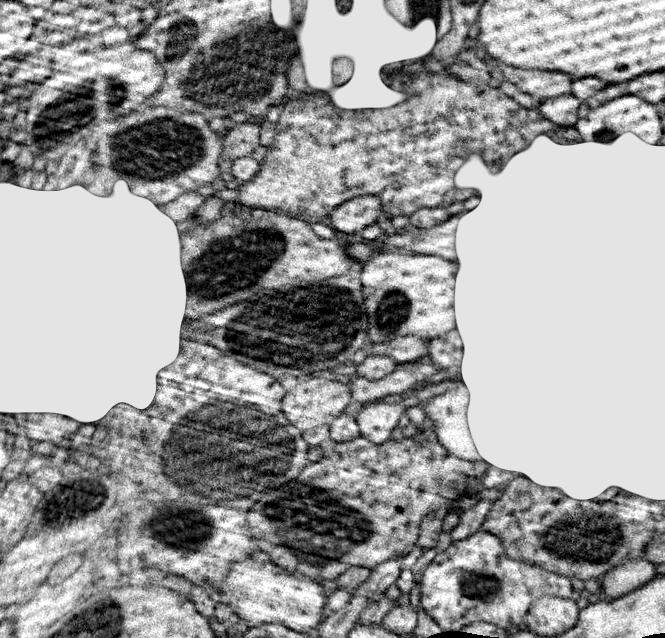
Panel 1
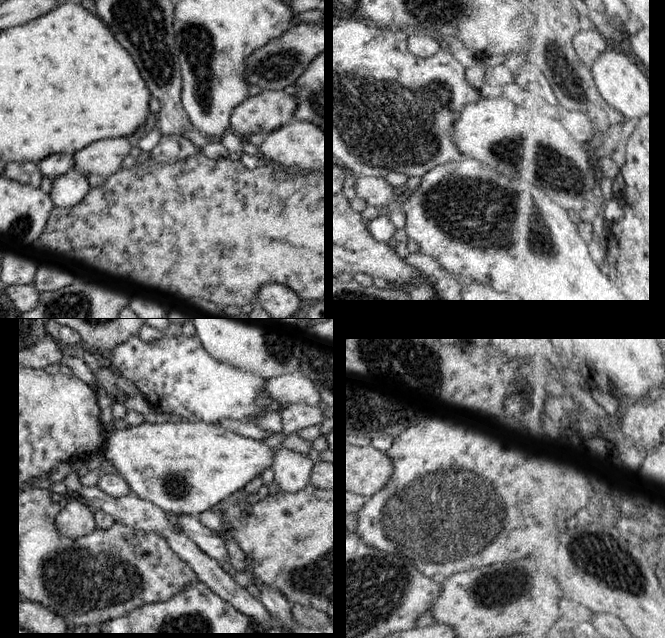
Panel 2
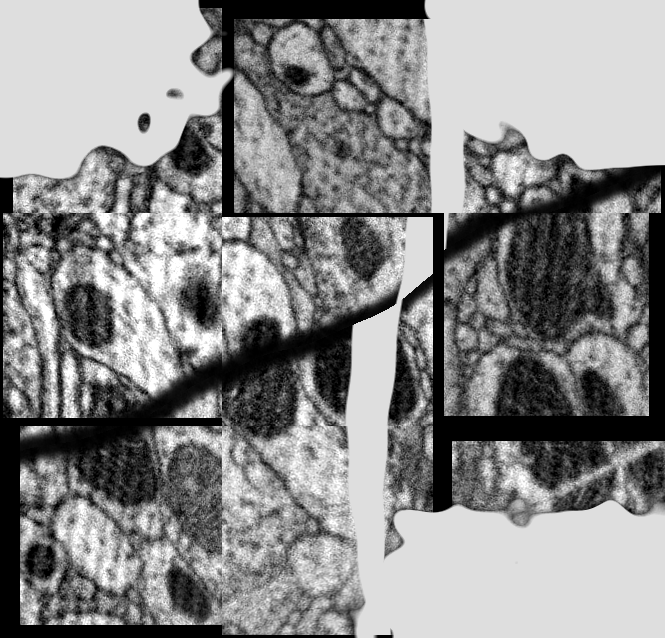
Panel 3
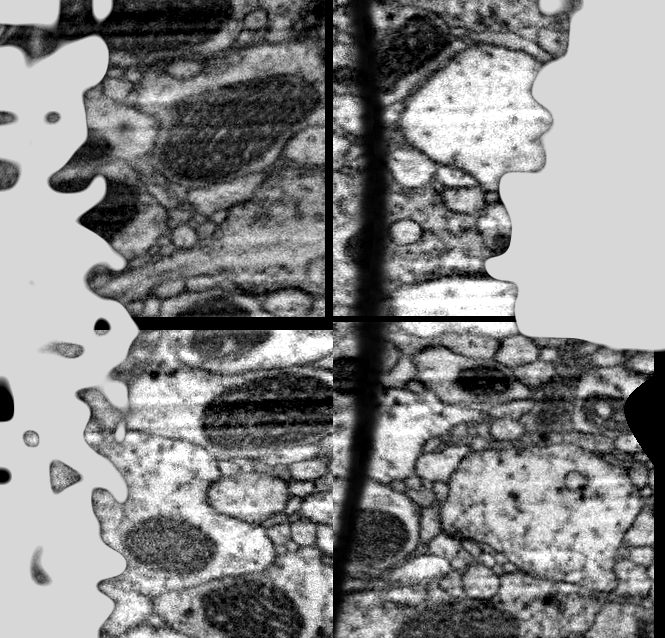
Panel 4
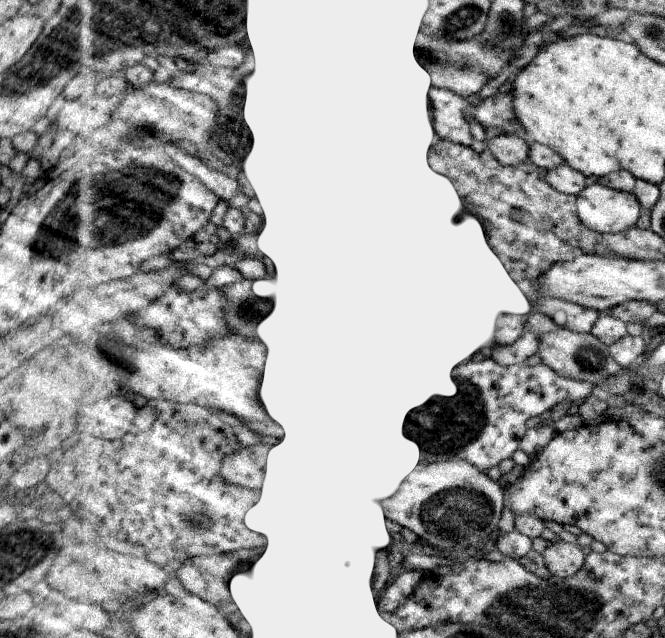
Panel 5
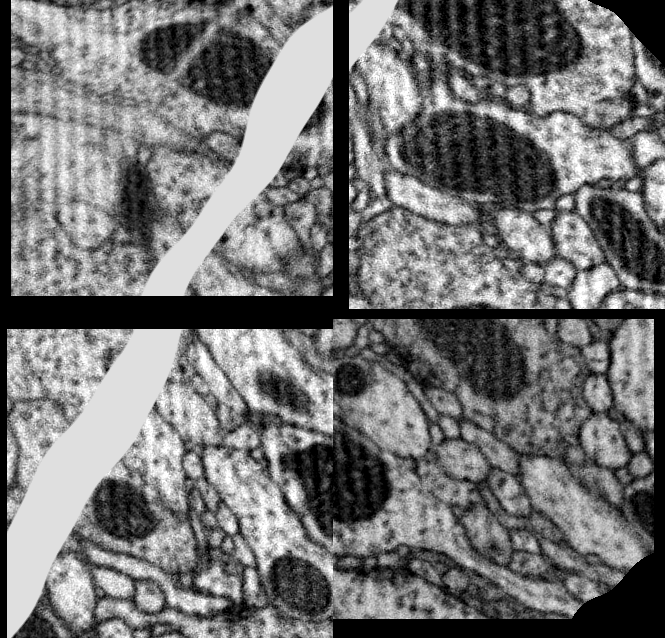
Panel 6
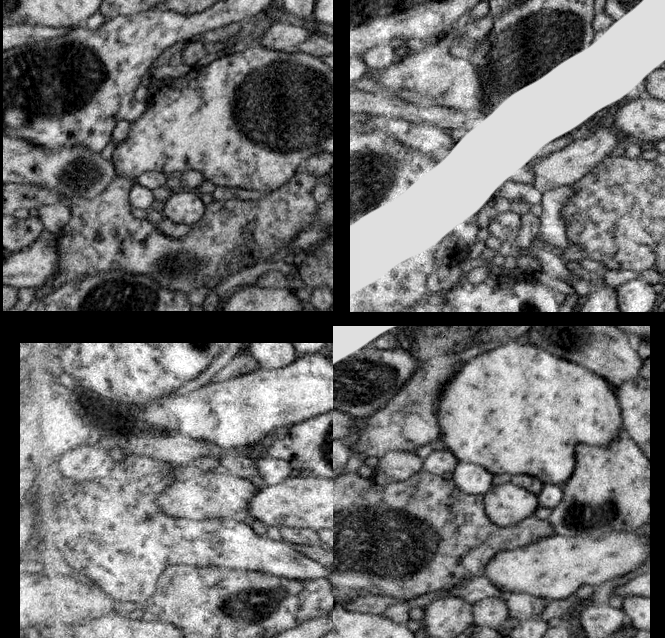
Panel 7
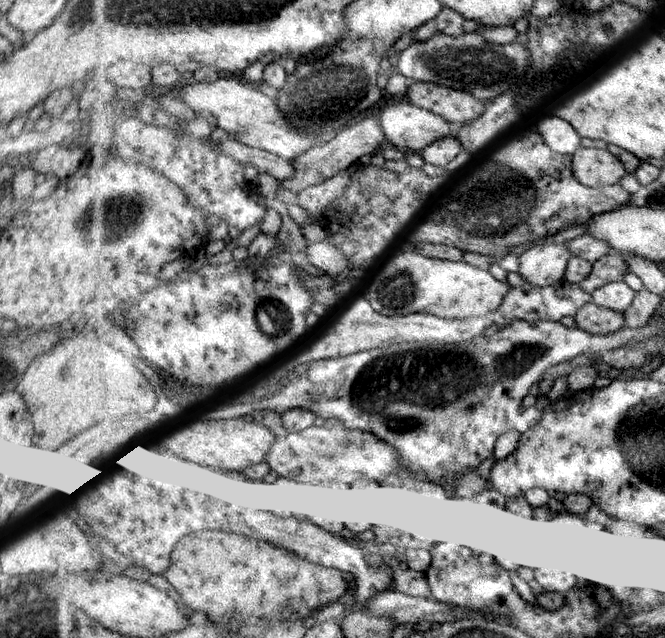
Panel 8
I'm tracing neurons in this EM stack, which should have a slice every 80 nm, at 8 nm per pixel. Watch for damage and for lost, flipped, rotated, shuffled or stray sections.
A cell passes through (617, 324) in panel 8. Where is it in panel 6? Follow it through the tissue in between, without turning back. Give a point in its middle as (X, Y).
(491, 539)

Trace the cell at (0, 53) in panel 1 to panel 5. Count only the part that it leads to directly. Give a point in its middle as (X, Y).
(7, 41)

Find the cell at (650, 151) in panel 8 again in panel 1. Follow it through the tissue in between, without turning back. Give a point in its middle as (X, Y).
(560, 8)

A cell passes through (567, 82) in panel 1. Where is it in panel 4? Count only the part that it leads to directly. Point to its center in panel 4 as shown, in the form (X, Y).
(414, 170)

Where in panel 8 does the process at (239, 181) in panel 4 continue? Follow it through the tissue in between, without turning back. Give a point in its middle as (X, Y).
(324, 160)

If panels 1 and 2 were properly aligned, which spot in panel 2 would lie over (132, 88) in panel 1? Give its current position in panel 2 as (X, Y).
(496, 146)

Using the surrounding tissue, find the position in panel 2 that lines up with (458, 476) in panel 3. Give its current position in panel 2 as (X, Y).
(485, 362)

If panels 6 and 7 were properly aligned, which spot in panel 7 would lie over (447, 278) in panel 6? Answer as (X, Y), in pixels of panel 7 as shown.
(631, 206)

